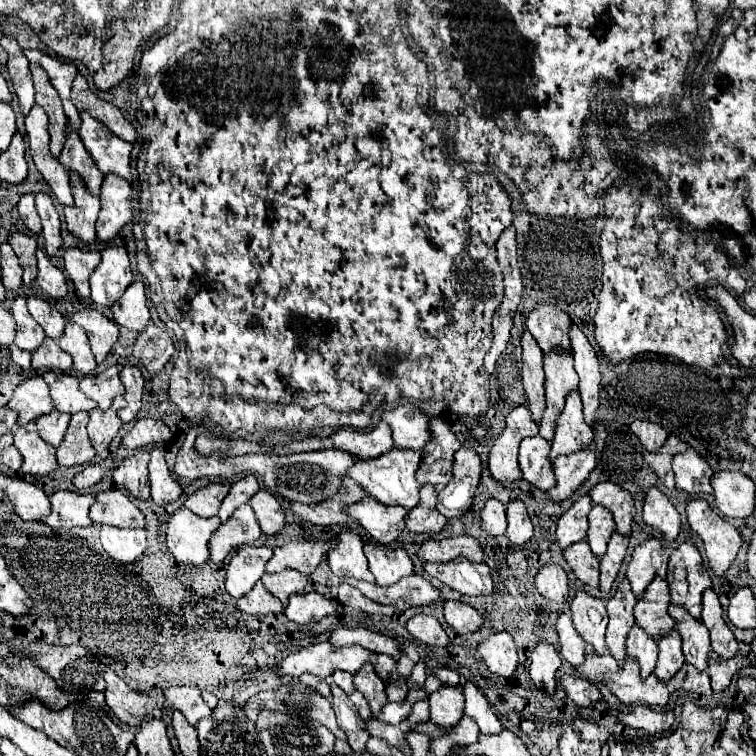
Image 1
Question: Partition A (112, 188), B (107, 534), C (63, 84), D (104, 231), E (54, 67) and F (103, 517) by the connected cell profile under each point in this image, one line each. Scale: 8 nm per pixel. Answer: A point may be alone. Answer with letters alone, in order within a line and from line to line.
A D
B
C E
F

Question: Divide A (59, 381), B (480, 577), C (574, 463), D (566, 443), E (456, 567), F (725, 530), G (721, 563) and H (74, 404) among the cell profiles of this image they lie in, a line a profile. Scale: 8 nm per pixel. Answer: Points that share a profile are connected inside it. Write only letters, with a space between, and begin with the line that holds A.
A H
B E
C
D
F G

